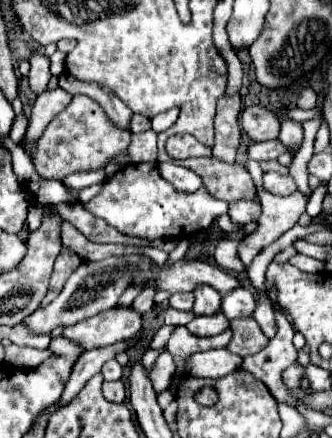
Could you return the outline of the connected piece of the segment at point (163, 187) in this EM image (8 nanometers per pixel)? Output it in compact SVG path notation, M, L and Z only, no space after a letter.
M157 162L123 166L119 172L105 180L101 192L85 202L83 208L93 216L103 218L109 226L115 226L127 236L141 236L149 240L191 236L209 228L215 216L227 214L229 210L227 202L213 198L207 188L199 188L197 192L175 190L173 184L161 176Z

